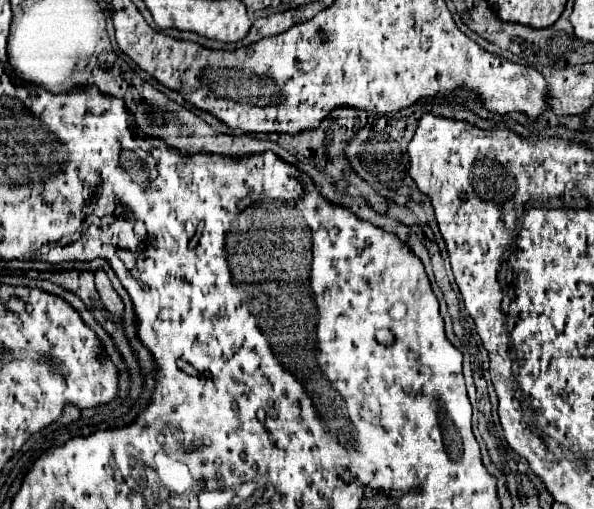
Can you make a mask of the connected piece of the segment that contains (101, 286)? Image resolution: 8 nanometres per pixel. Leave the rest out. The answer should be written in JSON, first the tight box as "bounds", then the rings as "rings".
{"bounds":[95,270,125,316],"rings":[[[97,270],[95,272],[95,284],[97,284],[97,292],[99,292],[99,298],[103,302],[103,306],[113,314],[113,316],[123,316],[123,310],[125,310],[125,304],[121,300],[121,296],[115,292],[115,288],[111,286],[105,270]]]}

